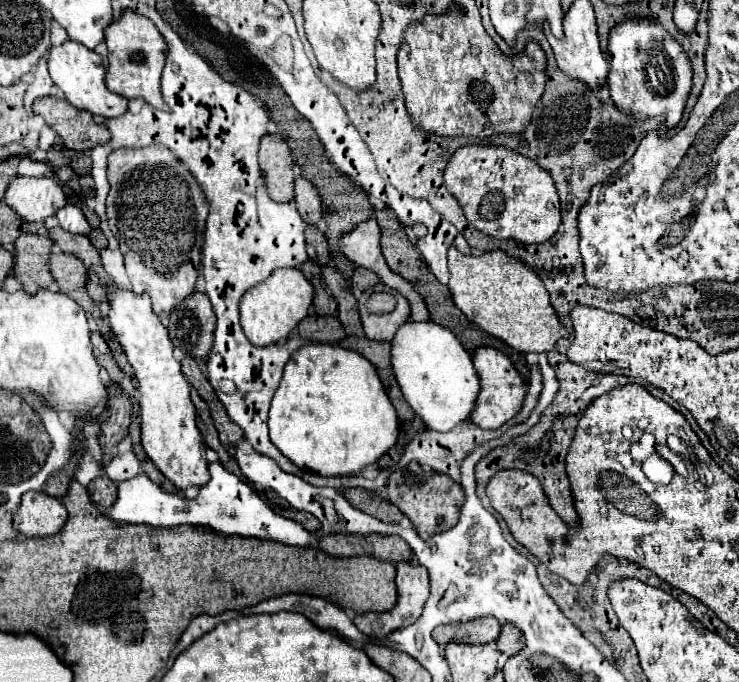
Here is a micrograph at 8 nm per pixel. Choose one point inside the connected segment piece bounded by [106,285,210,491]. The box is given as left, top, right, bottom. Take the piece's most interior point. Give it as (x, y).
(170, 437)

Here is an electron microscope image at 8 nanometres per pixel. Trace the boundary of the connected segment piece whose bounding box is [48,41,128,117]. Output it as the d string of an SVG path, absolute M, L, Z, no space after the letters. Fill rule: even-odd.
M66 41L58 47L52 47L48 67L50 67L50 77L54 85L64 91L66 99L74 107L90 111L92 115L100 115L100 117L120 117L128 111L128 99L122 95L110 93L104 85L106 67L104 67L102 57L96 51L90 51L88 47L84 47L82 43Z

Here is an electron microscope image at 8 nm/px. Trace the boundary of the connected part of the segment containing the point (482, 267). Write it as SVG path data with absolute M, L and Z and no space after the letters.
M450 247L448 269L448 289L456 307L480 329L506 341L510 347L524 353L546 353L554 349L560 337L568 337L550 305L542 279L520 259L506 255L506 251L492 249L480 255L464 255L456 247Z

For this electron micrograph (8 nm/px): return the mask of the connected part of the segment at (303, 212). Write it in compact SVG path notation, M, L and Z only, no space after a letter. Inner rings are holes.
M298 177L294 193L296 193L294 203L296 203L298 213L304 219L304 223L316 225L322 219L322 201L320 201L318 191L312 187L310 181L306 181L306 179L302 181L302 177Z

